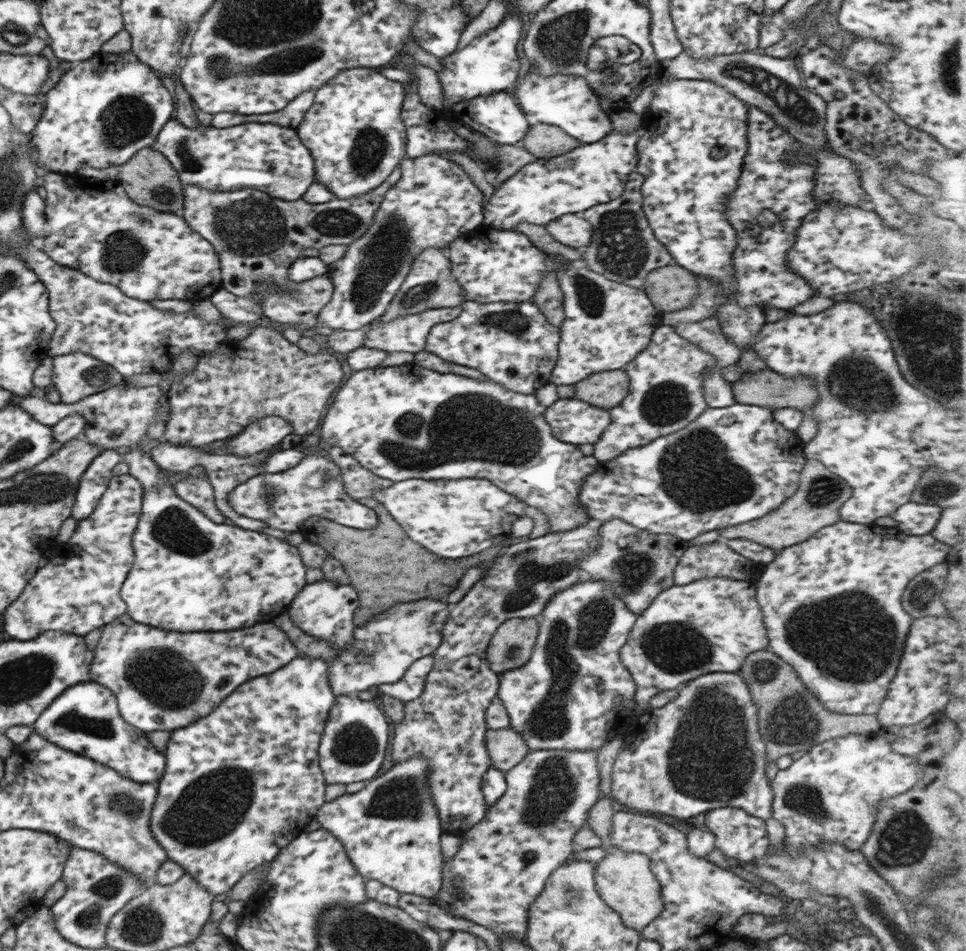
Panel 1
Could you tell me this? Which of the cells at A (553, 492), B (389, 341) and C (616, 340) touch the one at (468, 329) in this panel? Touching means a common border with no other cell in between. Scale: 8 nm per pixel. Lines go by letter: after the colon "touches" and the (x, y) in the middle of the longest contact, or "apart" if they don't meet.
A: touches (508, 389)
B: touches (439, 322)
C: touches (556, 354)

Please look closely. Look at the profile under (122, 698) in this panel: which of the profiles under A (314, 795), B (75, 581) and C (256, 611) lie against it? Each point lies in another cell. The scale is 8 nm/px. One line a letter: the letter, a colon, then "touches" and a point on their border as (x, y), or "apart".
A: touches (231, 692)
B: touches (113, 619)
C: touches (191, 631)

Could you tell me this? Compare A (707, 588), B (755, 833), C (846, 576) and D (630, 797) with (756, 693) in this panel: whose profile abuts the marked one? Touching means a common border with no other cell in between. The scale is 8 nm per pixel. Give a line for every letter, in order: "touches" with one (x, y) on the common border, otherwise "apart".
A: touches (747, 655)
B: apart
C: touches (811, 691)
D: touches (756, 713)

